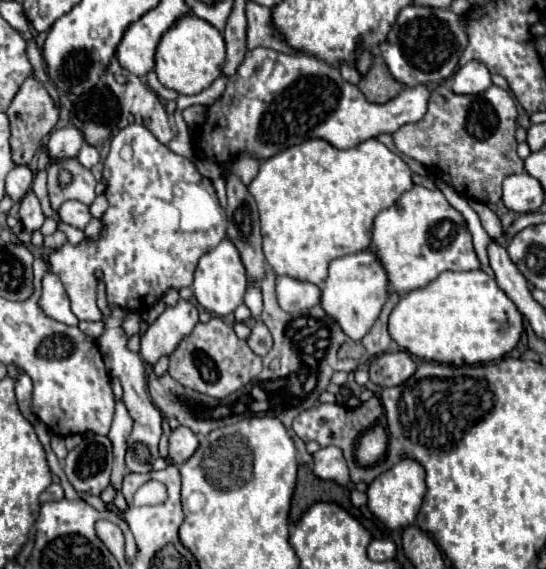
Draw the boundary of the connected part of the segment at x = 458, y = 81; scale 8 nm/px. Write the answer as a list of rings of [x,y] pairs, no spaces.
[[[478,60],[460,66],[460,70],[452,76],[452,90],[456,94],[480,94],[490,86],[492,86],[490,72]]]

